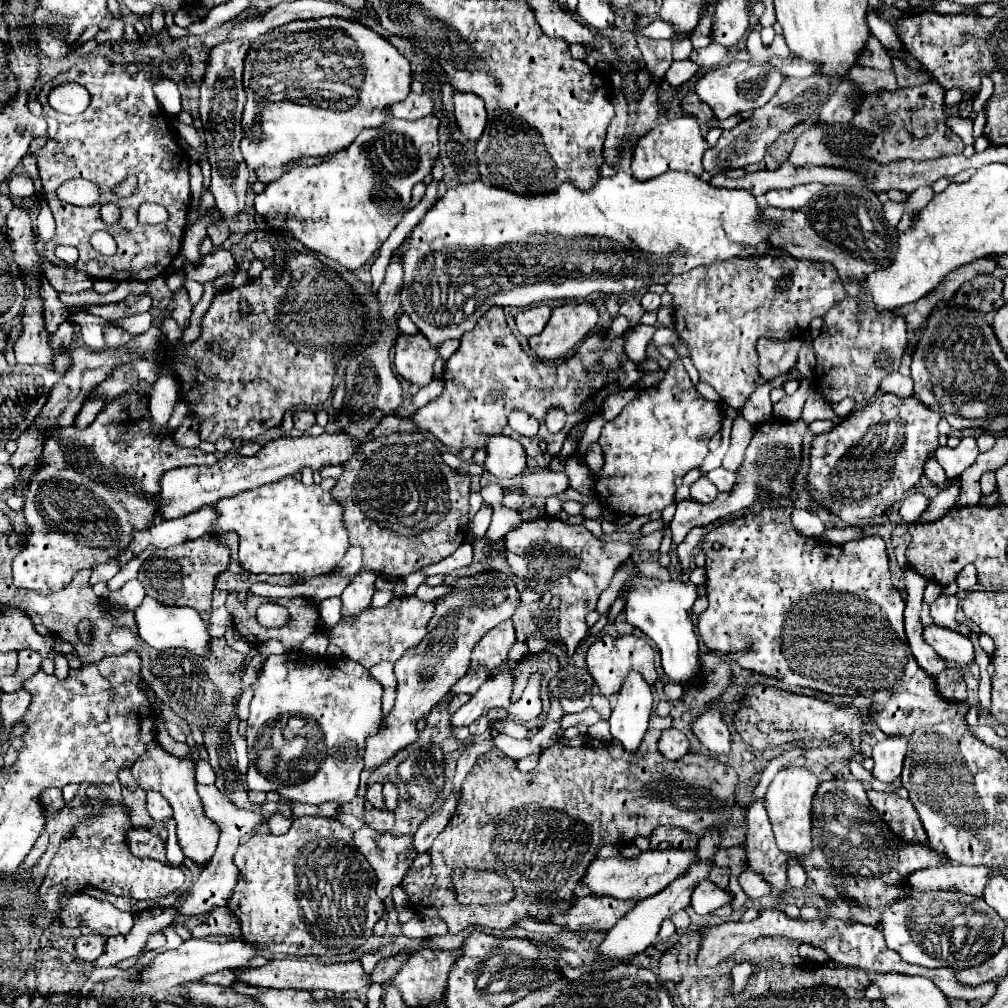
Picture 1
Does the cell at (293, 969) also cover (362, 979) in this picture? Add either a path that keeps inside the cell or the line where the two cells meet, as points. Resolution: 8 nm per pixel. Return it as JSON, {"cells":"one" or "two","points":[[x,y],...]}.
{"cells":"one","points":[[328,972]]}

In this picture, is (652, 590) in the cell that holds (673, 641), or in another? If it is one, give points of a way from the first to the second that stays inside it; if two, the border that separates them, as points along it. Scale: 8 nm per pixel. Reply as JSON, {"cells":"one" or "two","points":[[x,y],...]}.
{"cells":"one","points":[[662,616]]}

